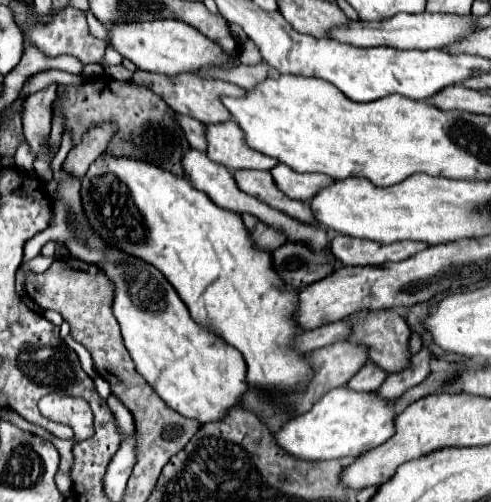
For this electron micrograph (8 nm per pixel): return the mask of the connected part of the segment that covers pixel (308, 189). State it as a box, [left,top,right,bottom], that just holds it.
[273,163,333,201]

